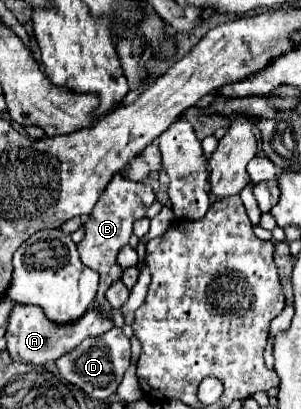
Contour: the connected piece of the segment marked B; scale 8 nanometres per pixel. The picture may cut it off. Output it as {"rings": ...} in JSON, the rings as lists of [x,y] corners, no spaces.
{"rings":[[[116,173],[110,181],[110,185],[106,187],[106,191],[102,193],[100,201],[96,203],[94,211],[90,213],[90,217],[84,221],[84,239],[78,245],[78,253],[82,257],[82,263],[94,271],[100,273],[100,289],[96,295],[96,301],[108,311],[110,303],[104,299],[106,289],[118,281],[122,277],[122,269],[116,261],[116,255],[120,251],[120,247],[124,247],[132,235],[132,223],[136,219],[146,217],[146,209],[154,203],[154,191],[150,185],[146,183],[136,183],[130,181],[126,177],[122,177],[120,173]]]}

